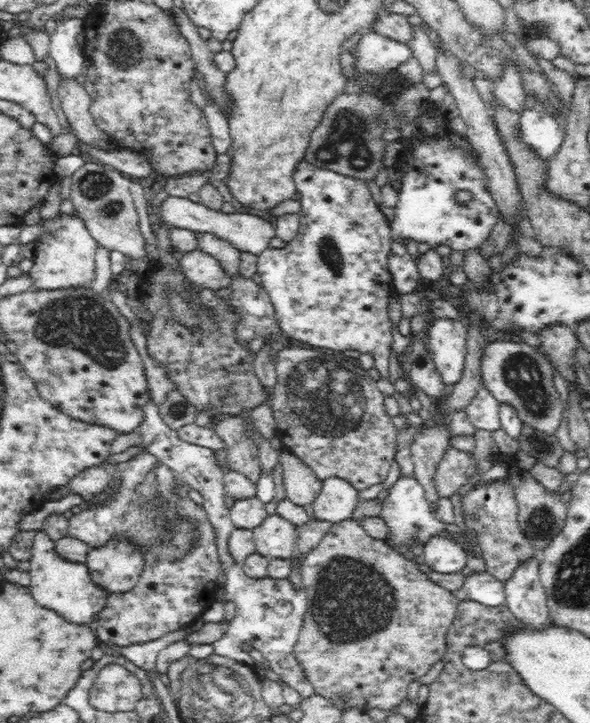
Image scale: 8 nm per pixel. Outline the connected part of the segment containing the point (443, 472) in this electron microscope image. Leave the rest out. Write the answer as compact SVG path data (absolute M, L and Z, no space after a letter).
M449 446L436 466L432 483L440 497L450 497L458 492L462 484L466 484L466 478L470 478L474 472L476 472L474 458Z

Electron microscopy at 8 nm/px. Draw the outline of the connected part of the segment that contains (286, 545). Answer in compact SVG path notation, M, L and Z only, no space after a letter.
M278 514L268 515L253 536L256 553L272 559L291 559L298 539L296 526Z

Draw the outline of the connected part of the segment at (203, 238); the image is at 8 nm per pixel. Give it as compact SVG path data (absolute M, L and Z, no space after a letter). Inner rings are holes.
M196 233L199 249L213 256L219 262L224 271L235 275L241 263L241 250L238 250L231 242L221 239L212 233Z

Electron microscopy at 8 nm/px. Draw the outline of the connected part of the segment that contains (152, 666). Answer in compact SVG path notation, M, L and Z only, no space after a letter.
M183 629L176 632L169 632L162 636L162 638L143 642L142 644L123 645L121 656L124 656L126 660L132 662L132 664L136 665L136 667L144 670L144 672L148 674L148 679L151 684L152 682L157 682L154 678L154 674L157 674L156 661L158 653L160 650L164 650L164 648L170 646L172 642L182 640L182 631Z

